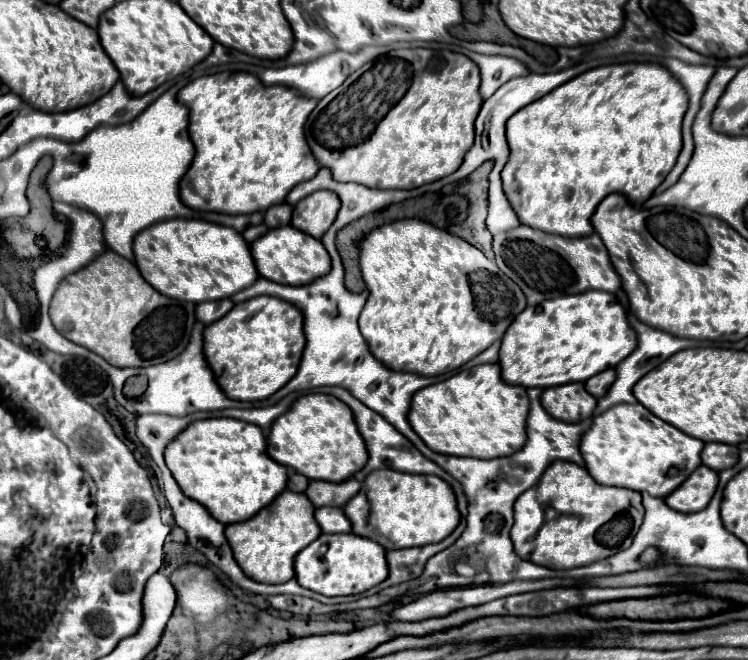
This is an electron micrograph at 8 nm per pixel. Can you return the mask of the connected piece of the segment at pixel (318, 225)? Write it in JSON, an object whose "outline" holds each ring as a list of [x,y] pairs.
{"outline":[[[318,190],[302,198],[292,212],[292,226],[300,228],[316,238],[322,238],[324,232],[334,224],[342,202],[336,192]]]}

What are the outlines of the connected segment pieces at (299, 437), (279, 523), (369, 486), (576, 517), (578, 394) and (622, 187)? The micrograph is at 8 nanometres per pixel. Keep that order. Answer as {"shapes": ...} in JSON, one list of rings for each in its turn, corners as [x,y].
{"shapes":[[[[306,394],[282,414],[268,436],[268,456],[298,470],[310,480],[340,482],[352,478],[368,462],[366,442],[356,428],[354,412],[330,394]]],[[[284,490],[268,508],[262,508],[252,520],[226,526],[226,538],[232,546],[238,566],[256,582],[282,584],[294,578],[294,558],[310,542],[314,542],[322,530],[314,520],[314,506],[306,494]]],[[[382,468],[372,472],[364,484],[362,490],[344,506],[346,516],[352,522],[352,532],[358,536],[366,536],[376,540],[386,550],[392,548],[412,548],[412,546],[424,546],[430,542],[440,542],[446,536],[454,532],[454,528],[460,524],[460,512],[456,506],[454,490],[448,482],[444,482],[438,476],[432,474],[404,474],[390,468]]],[[[556,460],[534,486],[534,494],[526,490],[516,500],[514,518],[512,542],[518,556],[540,566],[568,570],[628,548],[642,524],[644,506],[636,490],[600,486],[586,468]]],[[[572,382],[566,386],[546,388],[542,392],[544,410],[562,422],[582,422],[592,416],[596,408],[596,398],[590,396],[580,382]]],[[[626,62],[626,64],[612,64],[612,66],[598,66],[592,68],[574,80],[562,84],[560,88],[552,90],[544,98],[536,100],[534,104],[526,106],[524,110],[518,110],[506,124],[506,138],[510,144],[510,160],[506,162],[502,170],[502,184],[504,184],[504,194],[508,196],[514,212],[518,214],[522,224],[528,224],[536,230],[550,232],[550,234],[560,234],[560,236],[588,236],[592,234],[592,224],[590,218],[600,204],[600,200],[612,192],[620,192],[628,196],[632,202],[644,202],[652,196],[652,192],[660,186],[660,182],[668,176],[672,166],[676,164],[676,158],[682,150],[682,118],[688,110],[688,96],[680,82],[668,72],[668,68],[660,64],[650,64],[650,62]]]]}

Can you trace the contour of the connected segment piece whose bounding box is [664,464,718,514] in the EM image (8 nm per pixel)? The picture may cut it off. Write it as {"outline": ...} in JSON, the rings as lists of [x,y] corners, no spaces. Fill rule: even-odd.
{"outline":[[[698,466],[680,488],[666,496],[666,504],[676,512],[700,512],[708,506],[718,484],[718,474],[708,466]]]}

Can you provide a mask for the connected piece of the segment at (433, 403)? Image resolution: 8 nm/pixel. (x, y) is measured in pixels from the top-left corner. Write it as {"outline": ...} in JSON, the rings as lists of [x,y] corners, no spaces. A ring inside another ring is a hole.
{"outline":[[[480,364],[418,390],[412,398],[408,420],[434,452],[470,458],[500,458],[524,446],[528,412],[530,400],[526,388],[506,384],[500,376],[500,364]]]}

